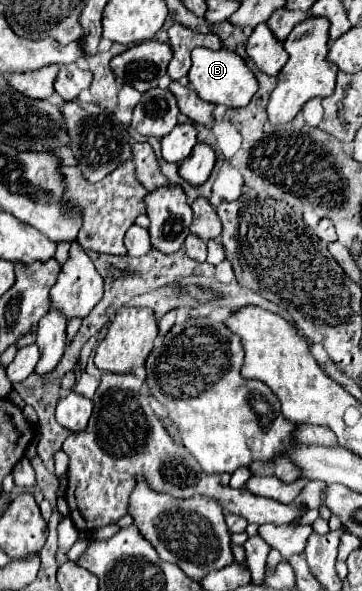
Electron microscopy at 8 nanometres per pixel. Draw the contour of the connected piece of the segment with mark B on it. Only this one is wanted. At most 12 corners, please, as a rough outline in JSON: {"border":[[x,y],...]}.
{"border":[[192,50],[190,88],[246,106],[258,80],[232,50]]}

